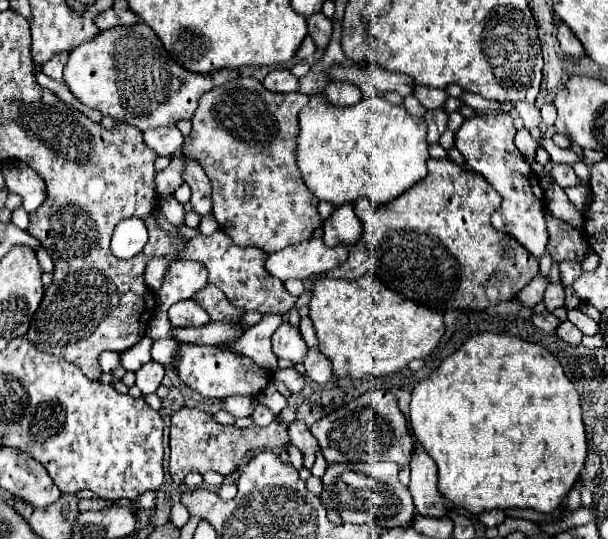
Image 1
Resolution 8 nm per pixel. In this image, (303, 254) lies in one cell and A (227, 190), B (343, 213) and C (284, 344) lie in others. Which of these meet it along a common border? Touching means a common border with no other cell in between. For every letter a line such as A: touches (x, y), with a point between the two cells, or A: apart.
A: touches (291, 244)
B: touches (335, 245)
C: apart

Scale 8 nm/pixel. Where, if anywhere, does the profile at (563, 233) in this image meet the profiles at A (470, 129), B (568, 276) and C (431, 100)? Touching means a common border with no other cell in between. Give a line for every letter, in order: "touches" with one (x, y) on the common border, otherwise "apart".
A: touches (547, 232)
B: touches (570, 259)
C: apart

